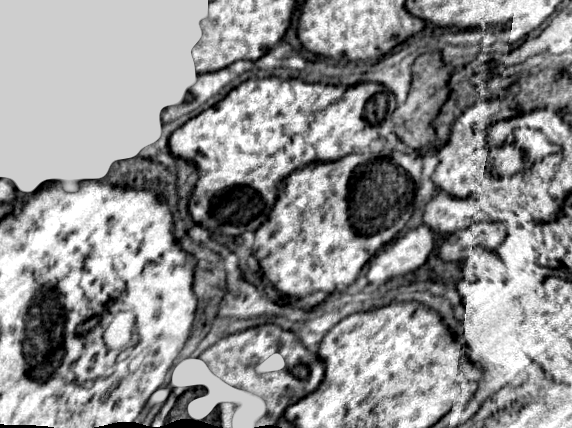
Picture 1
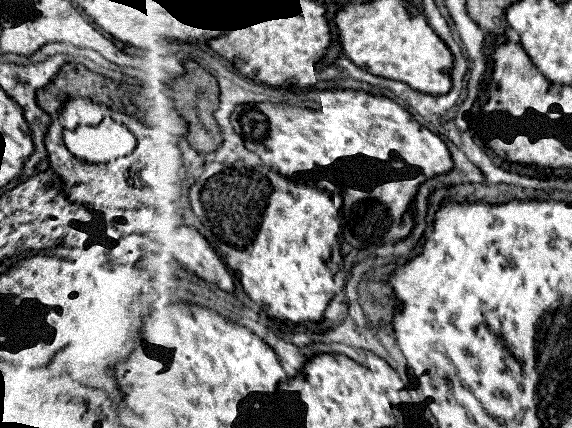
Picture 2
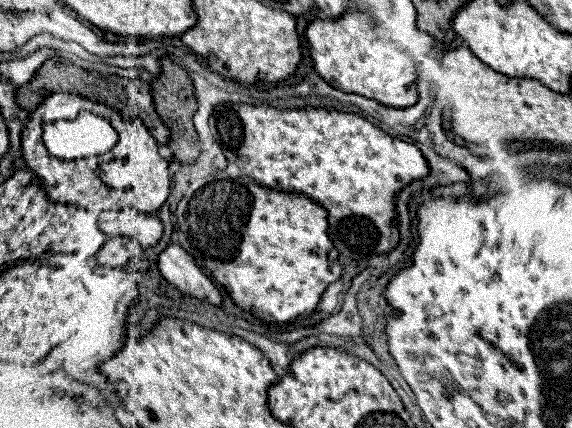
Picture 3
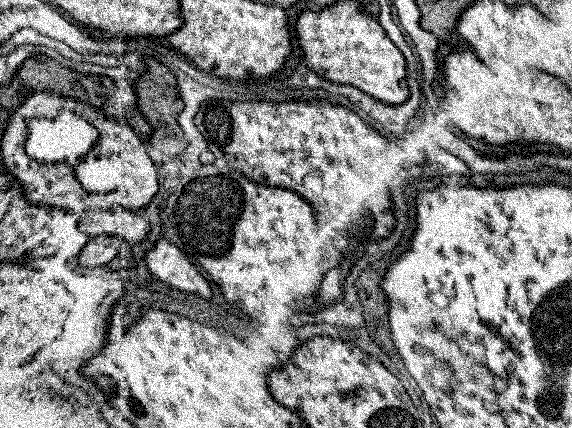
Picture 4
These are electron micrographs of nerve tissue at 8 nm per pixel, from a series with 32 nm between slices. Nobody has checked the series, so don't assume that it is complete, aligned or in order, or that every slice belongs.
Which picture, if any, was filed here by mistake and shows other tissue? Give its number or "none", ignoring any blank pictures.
none

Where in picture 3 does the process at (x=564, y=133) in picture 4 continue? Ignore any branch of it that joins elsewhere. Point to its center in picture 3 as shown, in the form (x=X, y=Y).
(x=484, y=106)

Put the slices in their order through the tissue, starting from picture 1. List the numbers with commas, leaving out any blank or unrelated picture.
1, 2, 3, 4

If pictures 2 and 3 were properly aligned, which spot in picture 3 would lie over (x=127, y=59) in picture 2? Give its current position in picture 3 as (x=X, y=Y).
(x=107, y=48)

